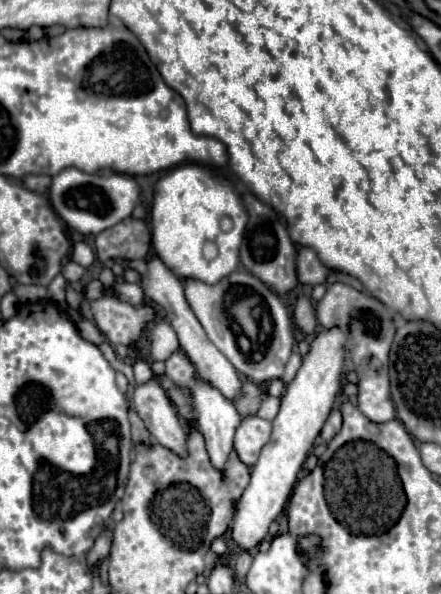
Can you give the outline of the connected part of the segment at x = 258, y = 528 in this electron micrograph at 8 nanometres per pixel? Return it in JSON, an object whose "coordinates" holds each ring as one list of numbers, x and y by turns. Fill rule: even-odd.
{"coordinates":[[339,328,323,330,311,344,309,354,303,358,303,364,295,380,287,386,281,398,281,410,273,420,271,440,263,446,257,464,251,470,251,482,245,488,237,514,231,526,231,538,241,550,253,550,269,532,269,524,283,512,285,502,297,482,301,466,313,448,315,438,319,436,333,402,341,390,341,372,345,358,345,336]]}

